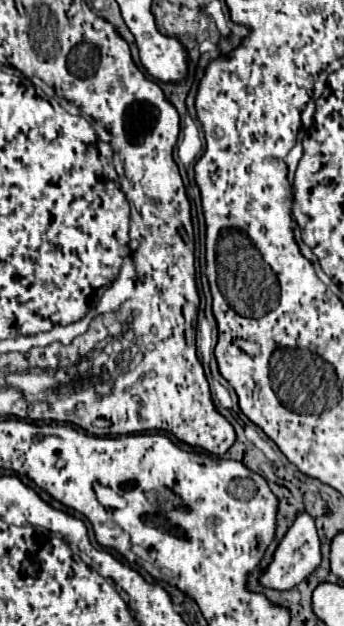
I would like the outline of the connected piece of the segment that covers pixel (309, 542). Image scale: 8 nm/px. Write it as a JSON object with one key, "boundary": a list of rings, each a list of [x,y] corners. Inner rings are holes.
{"boundary":[[[301,513],[297,517],[297,521],[293,523],[293,527],[287,531],[287,535],[283,537],[283,541],[279,543],[275,557],[271,561],[271,565],[267,567],[265,575],[261,577],[261,583],[265,587],[271,589],[293,589],[297,583],[301,583],[307,575],[311,575],[321,563],[321,541],[317,537],[317,529],[315,529],[315,519],[309,513]]]}

